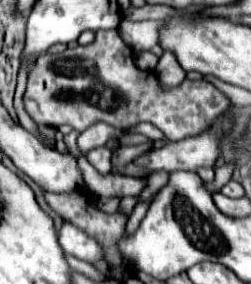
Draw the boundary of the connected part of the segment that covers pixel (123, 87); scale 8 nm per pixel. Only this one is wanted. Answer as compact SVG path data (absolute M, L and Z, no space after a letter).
M117 29L97 31L95 41L87 47L79 45L57 55L41 55L29 71L23 103L25 111L39 125L71 125L81 133L97 121L105 121L119 129L149 121L159 127L169 141L201 135L231 107L229 99L205 79L185 79L179 87L163 93L155 73L145 73L135 67L131 61L131 49L123 43Z

